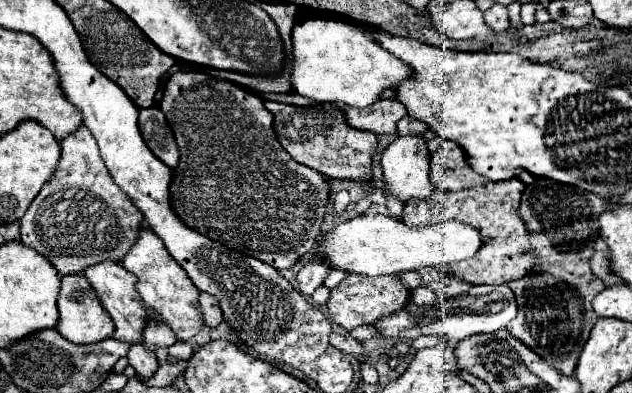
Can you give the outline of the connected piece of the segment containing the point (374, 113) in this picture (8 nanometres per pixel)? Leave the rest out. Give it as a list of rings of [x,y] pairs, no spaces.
[[[378,99],[370,107],[358,109],[352,105],[340,105],[348,123],[356,129],[372,133],[394,133],[398,119],[406,115],[406,107],[398,99]]]

